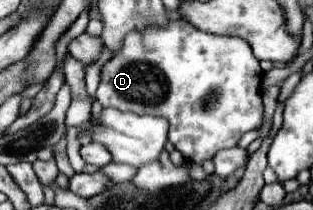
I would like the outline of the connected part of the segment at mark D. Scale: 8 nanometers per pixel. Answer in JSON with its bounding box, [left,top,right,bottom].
[95,20,263,164]

